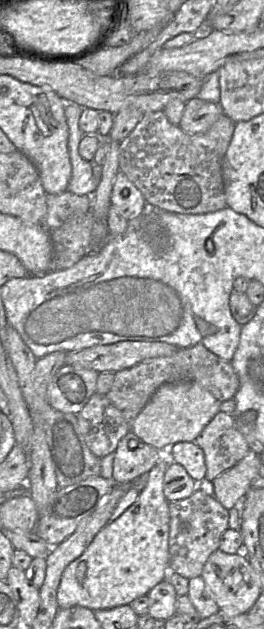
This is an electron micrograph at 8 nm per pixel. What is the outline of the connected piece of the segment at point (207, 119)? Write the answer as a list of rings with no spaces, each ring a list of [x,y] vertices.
[[[194,97],[186,102],[179,127],[187,134],[206,132],[224,114],[220,103]]]

